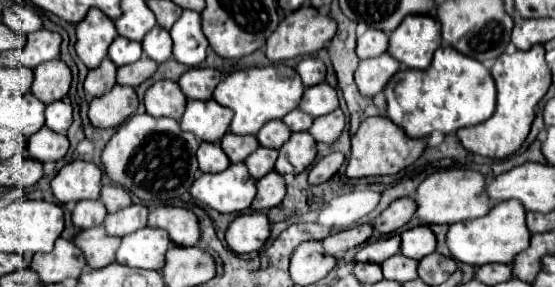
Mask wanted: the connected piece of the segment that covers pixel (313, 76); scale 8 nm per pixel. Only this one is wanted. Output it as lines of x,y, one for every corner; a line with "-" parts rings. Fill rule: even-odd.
304,58
302,62
298,62
296,70
298,70
304,86
316,86
316,84
324,82
324,76
326,76
326,66
318,58

